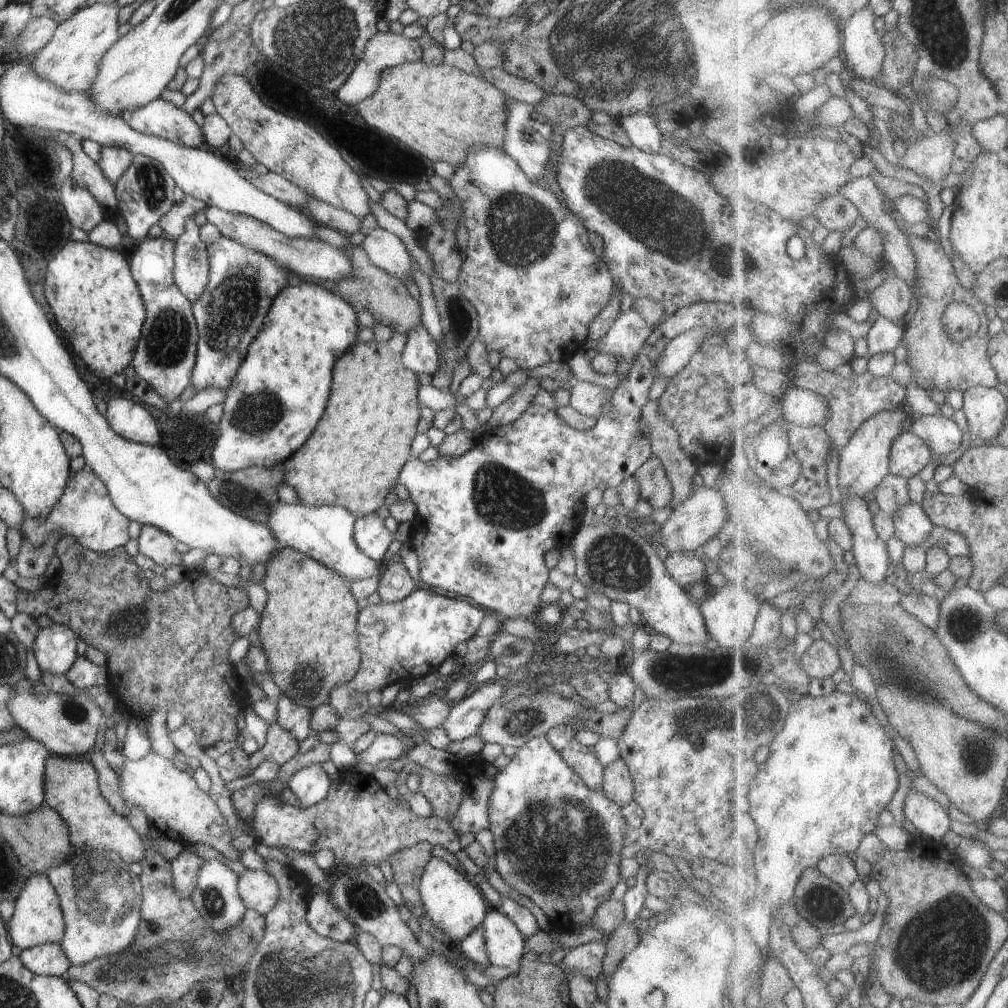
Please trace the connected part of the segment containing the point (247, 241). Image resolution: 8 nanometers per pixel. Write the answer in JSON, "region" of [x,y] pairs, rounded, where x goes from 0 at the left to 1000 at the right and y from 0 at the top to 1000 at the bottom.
{"region":[[[212,204],[204,205],[202,212],[205,220],[218,228],[220,235],[236,240],[238,244],[250,246],[252,250],[258,250],[260,254],[274,258],[280,266],[296,270],[298,274],[312,276],[312,278],[329,278],[333,281],[337,278],[343,278],[343,276],[347,278],[347,274],[351,276],[349,258],[341,250],[337,250],[335,246],[319,240],[315,235],[290,236],[290,234],[276,230],[266,222],[262,222],[249,214],[223,209]]]}

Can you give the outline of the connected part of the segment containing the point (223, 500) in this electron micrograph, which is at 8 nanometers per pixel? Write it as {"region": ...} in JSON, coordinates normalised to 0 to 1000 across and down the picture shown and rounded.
{"region":[[[254,461],[234,468],[220,468],[220,466],[212,463],[212,474],[208,478],[204,478],[204,482],[208,490],[220,502],[227,504],[230,508],[248,514],[252,518],[264,521],[268,504],[277,496],[274,484],[281,479],[279,463],[267,465]]]}

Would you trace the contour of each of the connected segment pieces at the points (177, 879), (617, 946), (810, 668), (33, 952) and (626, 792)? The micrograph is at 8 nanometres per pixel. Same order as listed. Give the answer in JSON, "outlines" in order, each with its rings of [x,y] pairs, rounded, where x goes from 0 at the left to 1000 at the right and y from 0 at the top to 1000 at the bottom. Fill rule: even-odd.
{"outlines":[[[[183,841],[169,855],[173,870],[173,881],[181,891],[188,890],[192,881],[194,881],[196,863],[198,863],[200,857],[202,857],[200,850],[194,849],[190,843],[184,843]]],[[[617,917],[611,921],[605,928],[605,931],[601,938],[601,946],[599,948],[597,956],[597,965],[603,974],[605,974],[605,968],[611,964],[611,959],[622,946],[625,946],[629,942],[630,938],[633,938],[634,926],[628,917]]],[[[816,633],[804,640],[804,644],[795,653],[799,664],[807,673],[827,672],[835,664],[835,651],[831,643]]],[[[42,937],[36,940],[17,943],[22,958],[40,968],[65,969],[69,953],[60,937]]],[[[613,752],[601,760],[597,784],[607,796],[611,796],[615,801],[627,796],[629,778],[627,778],[627,771],[621,756],[617,752]]]]}

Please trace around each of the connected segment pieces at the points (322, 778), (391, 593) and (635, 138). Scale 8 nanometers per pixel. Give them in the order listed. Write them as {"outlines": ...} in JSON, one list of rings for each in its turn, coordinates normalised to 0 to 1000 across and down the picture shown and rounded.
{"outlines":[[[[317,757],[295,764],[285,774],[286,782],[294,788],[294,792],[302,802],[321,794],[325,790],[329,776]]],[[[393,558],[382,561],[373,588],[381,599],[389,599],[407,591],[413,583],[413,577],[405,568],[401,559]]],[[[633,109],[629,113],[614,116],[612,122],[621,131],[627,146],[642,152],[655,153],[659,133],[655,132],[650,117]]]]}

